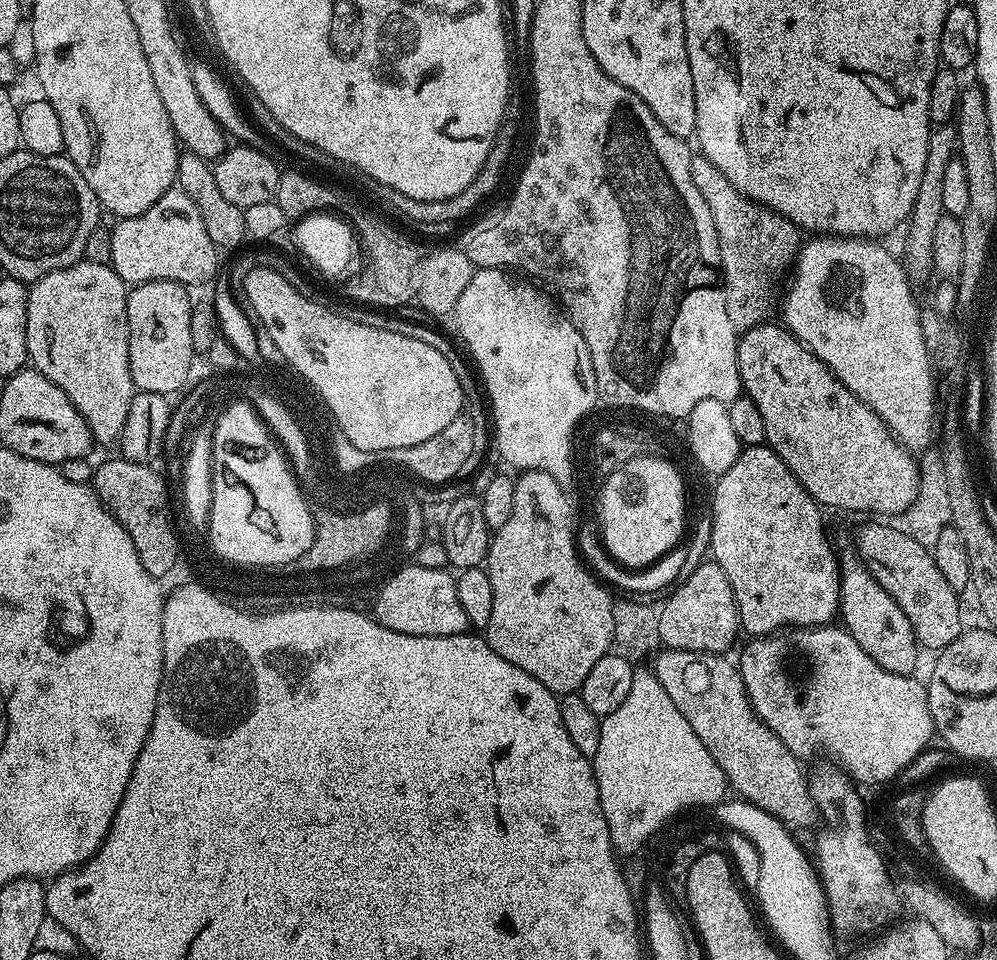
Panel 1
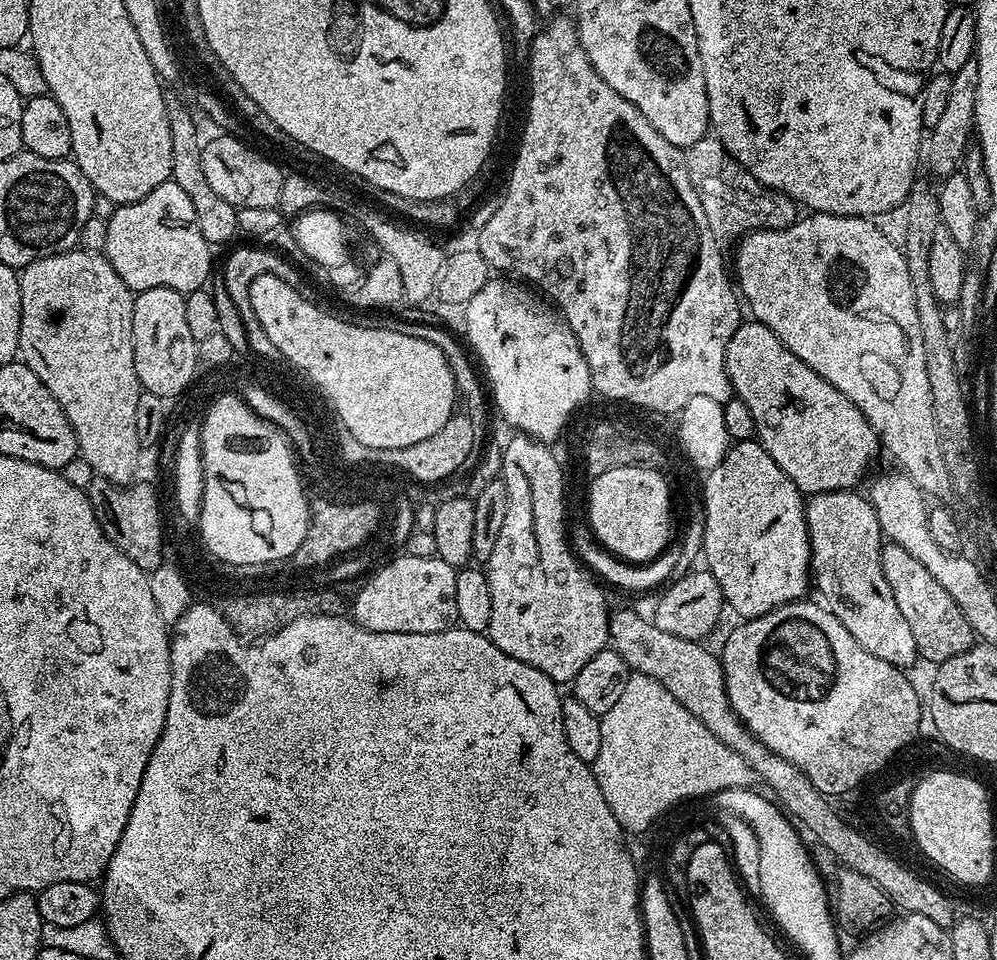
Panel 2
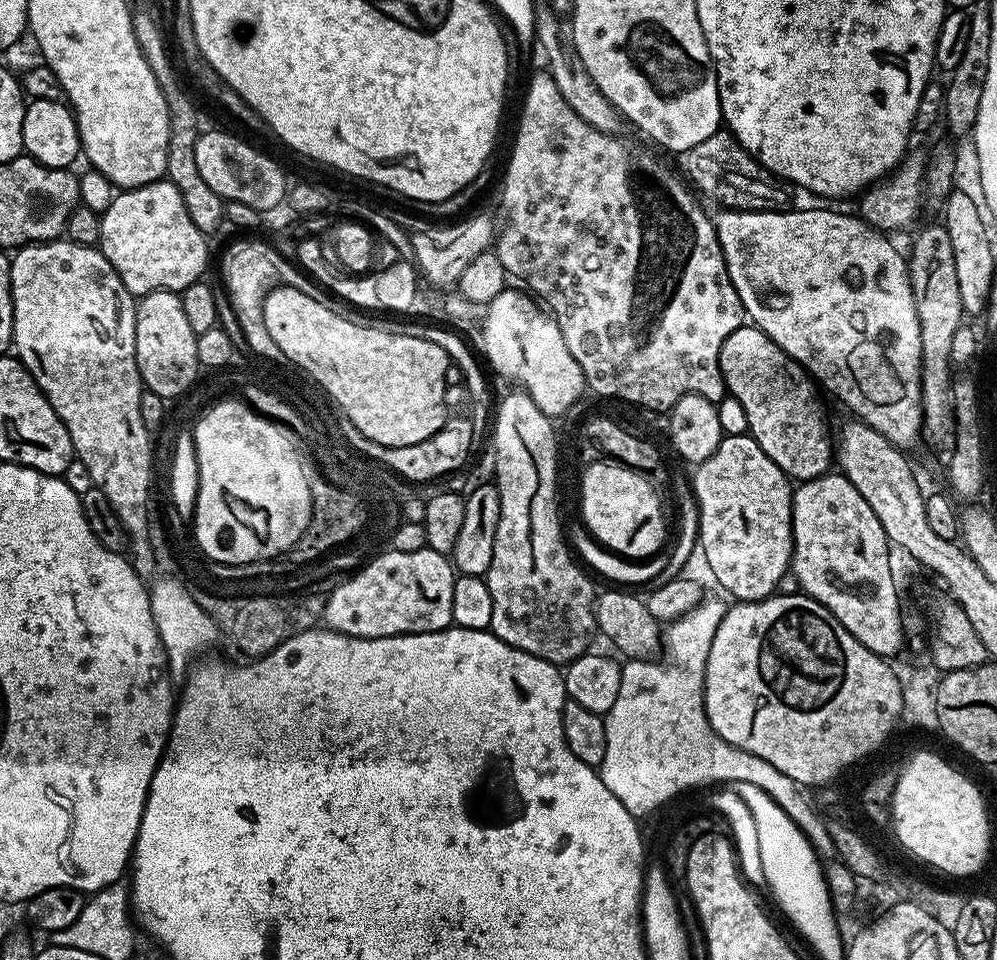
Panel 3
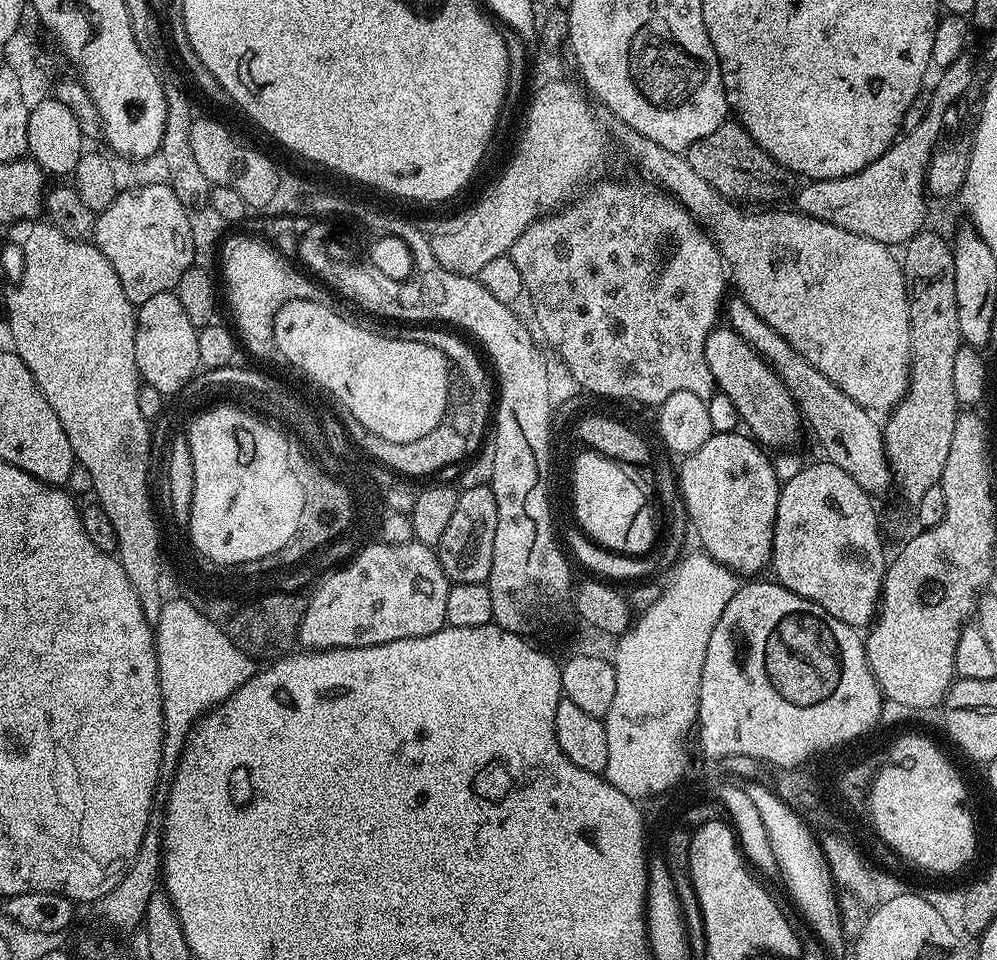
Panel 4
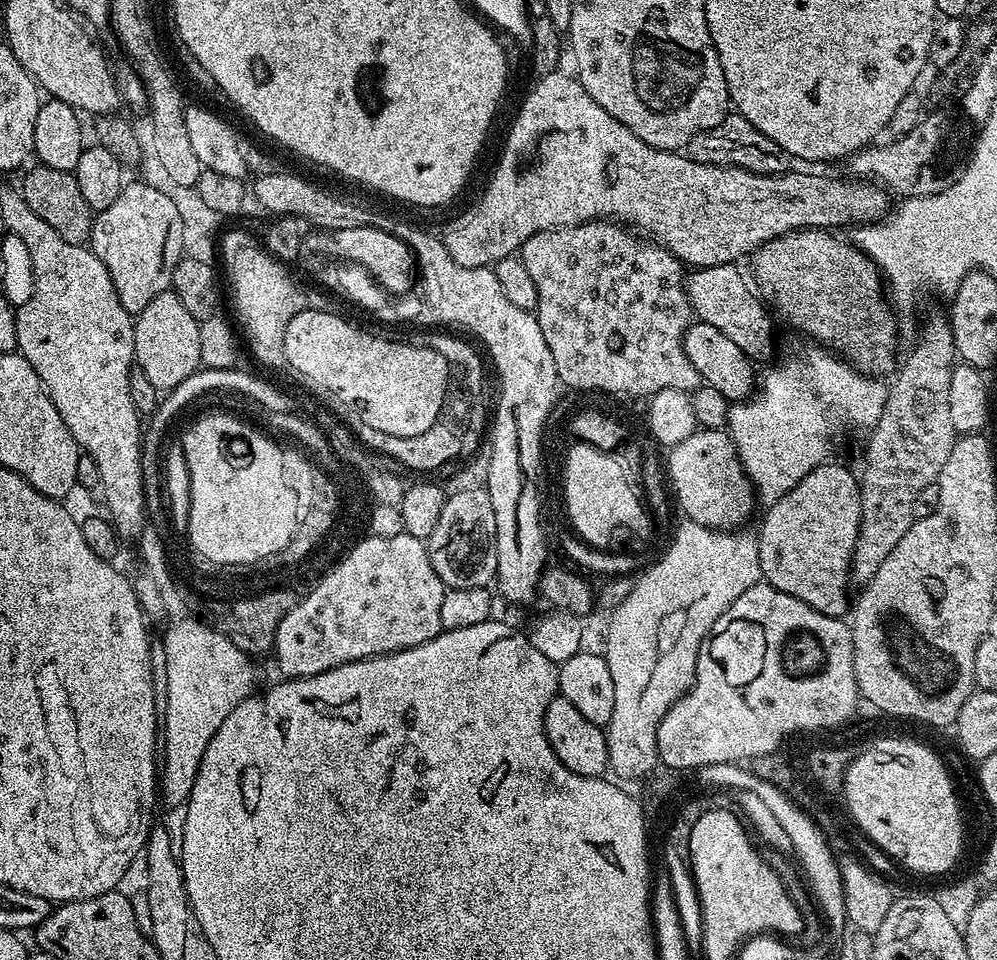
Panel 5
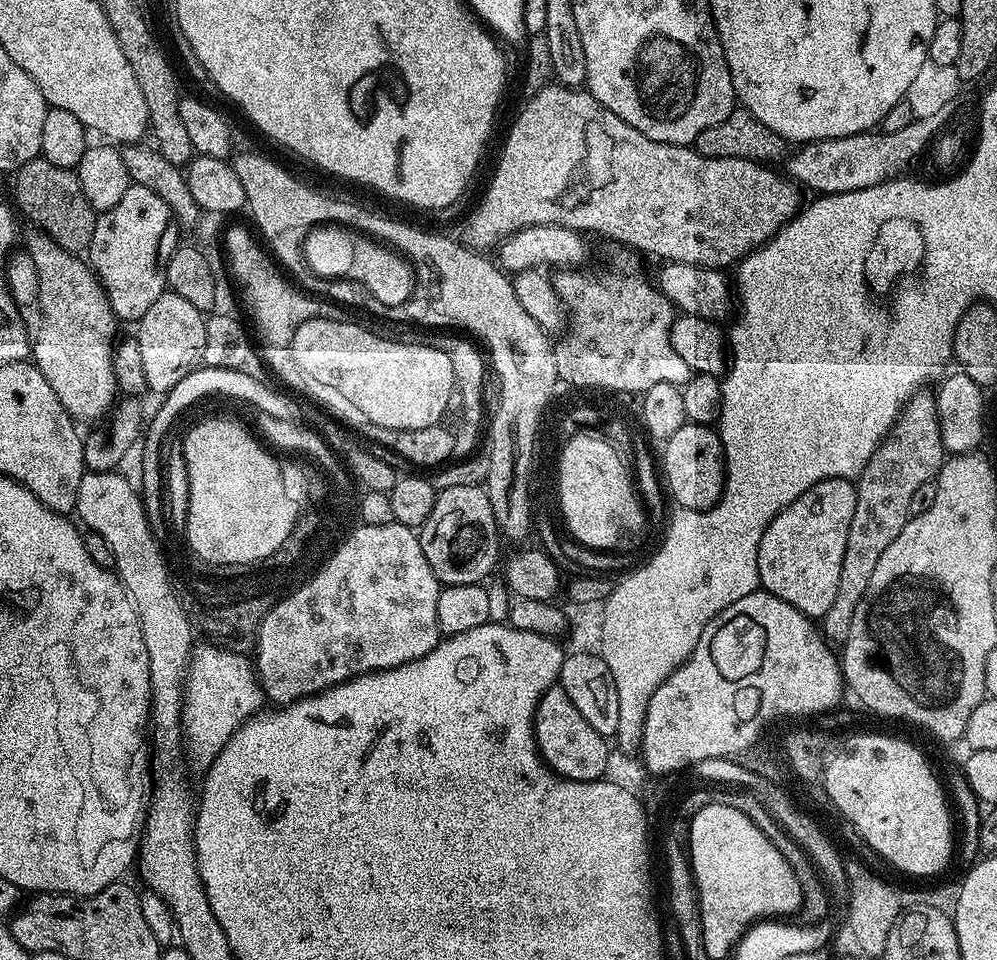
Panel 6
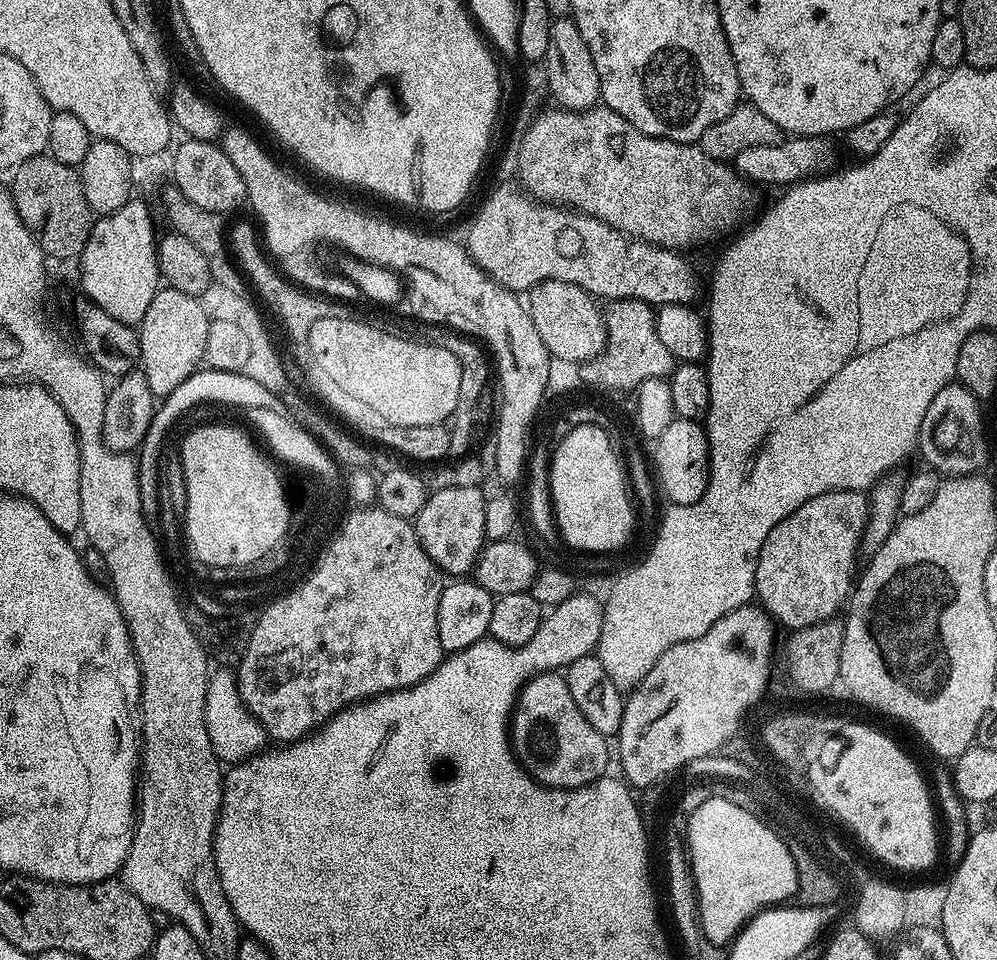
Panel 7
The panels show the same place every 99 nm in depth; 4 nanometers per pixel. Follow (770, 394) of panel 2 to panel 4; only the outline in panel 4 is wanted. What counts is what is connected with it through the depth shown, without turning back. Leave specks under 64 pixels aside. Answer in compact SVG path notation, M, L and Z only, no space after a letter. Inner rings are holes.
M727 326L713 328L712 333L706 338L704 353L706 354L706 366L710 366L710 374L714 374L717 389L722 394L726 394L726 398L730 398L730 402L734 402L734 410L738 410L743 427L761 445L767 446L769 449L784 450L787 449L784 448L787 444L792 444L799 438L800 428L802 432L802 417L799 408L792 400L790 390L786 390L778 373L734 329Z

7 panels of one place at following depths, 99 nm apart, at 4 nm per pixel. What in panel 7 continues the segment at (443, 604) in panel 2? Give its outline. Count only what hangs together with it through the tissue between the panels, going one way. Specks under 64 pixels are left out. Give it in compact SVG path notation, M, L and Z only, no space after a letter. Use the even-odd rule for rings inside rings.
M360 506L352 511L356 512L349 511L343 517L342 530L339 534L334 534L332 548L327 548L326 555L318 558L315 574L310 574L307 582L302 582L301 588L294 590L294 595L287 596L285 600L280 600L280 604L270 606L260 613L248 636L244 653L239 657L240 669L235 669L234 675L242 702L248 708L249 714L264 727L265 733L271 739L272 736L276 739L273 741L300 740L308 733L315 732L321 724L325 724L334 713L340 712L343 708L350 708L353 704L359 704L361 700L370 700L374 696L382 695L383 692L414 686L426 679L446 655L442 642L438 642L438 598L442 594L445 581L440 569L426 554L426 550L422 550L415 527L409 521L398 518L379 506Z

